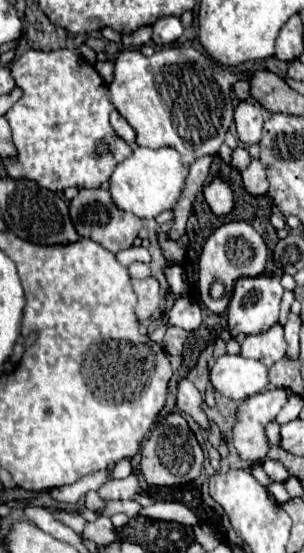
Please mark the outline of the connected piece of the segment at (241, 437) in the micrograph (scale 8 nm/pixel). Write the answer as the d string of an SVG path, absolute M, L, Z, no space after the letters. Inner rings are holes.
M270 389L246 397L238 409L238 421L234 425L234 447L242 459L258 461L268 453L268 439L264 435L264 425L274 421L288 397L284 389Z

